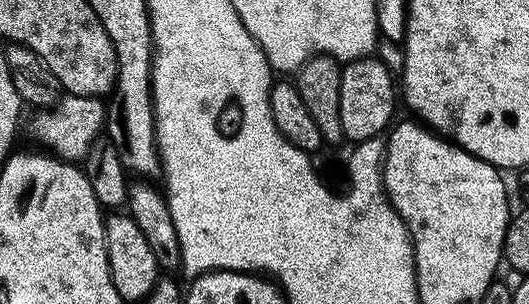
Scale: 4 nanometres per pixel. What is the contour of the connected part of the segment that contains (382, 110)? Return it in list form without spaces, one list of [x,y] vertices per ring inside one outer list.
[[[379,57],[348,62],[342,68],[340,81],[340,115],[345,141],[353,141],[352,144],[358,146],[384,138],[392,126],[397,101],[399,105],[399,93],[395,91],[393,75]]]

